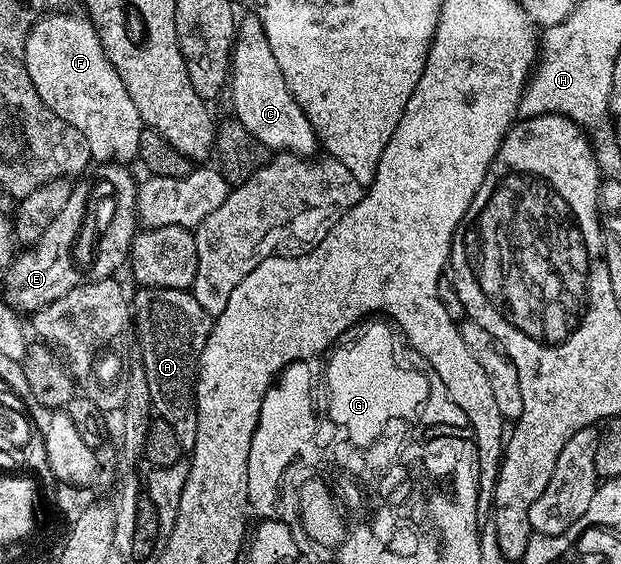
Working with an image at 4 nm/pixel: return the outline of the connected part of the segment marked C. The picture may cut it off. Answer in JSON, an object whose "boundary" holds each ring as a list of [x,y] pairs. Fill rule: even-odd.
{"boundary":[[[258,16],[247,17],[238,22],[235,48],[231,55],[231,75],[229,78],[229,97],[235,108],[234,120],[243,126],[269,151],[293,153],[297,157],[310,158],[317,149],[317,138],[305,111],[297,103],[269,51],[267,36],[263,30],[262,20]]]}

